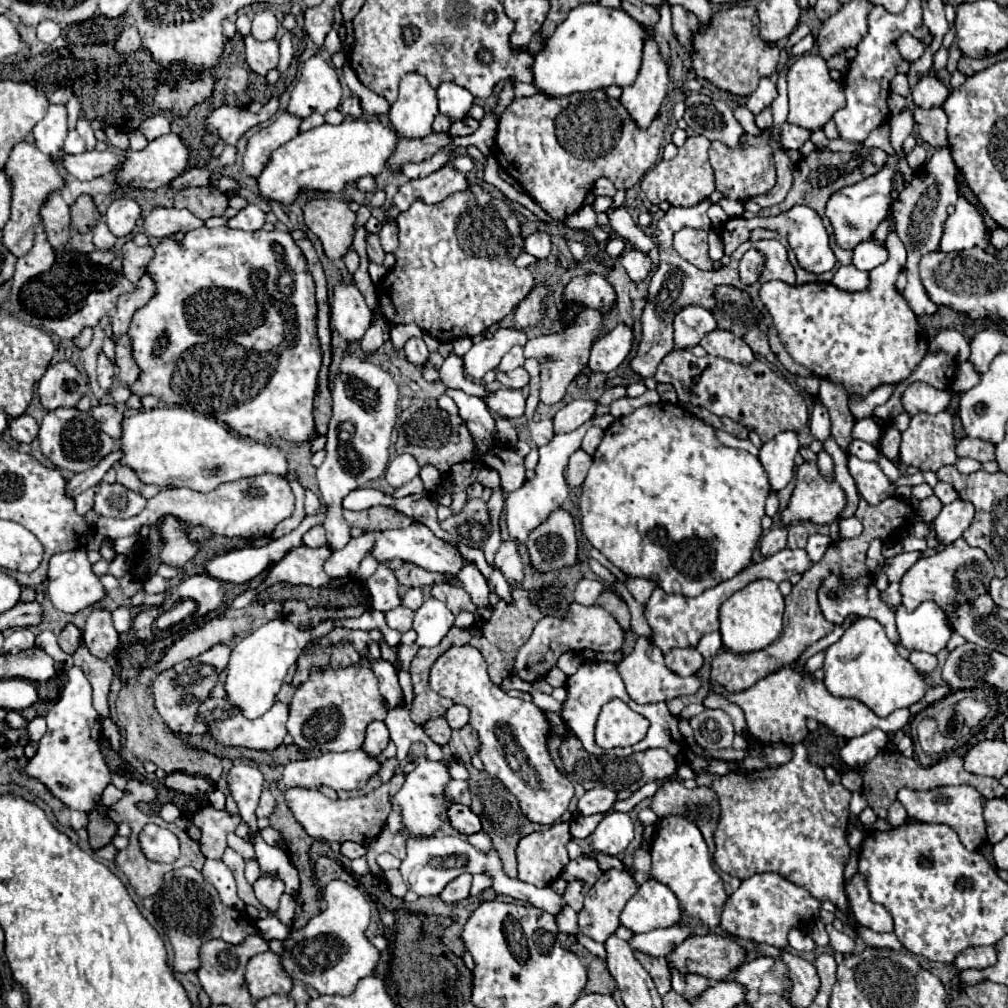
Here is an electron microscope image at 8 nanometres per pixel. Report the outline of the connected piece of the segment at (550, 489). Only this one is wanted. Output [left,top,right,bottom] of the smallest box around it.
[507,413,615,541]

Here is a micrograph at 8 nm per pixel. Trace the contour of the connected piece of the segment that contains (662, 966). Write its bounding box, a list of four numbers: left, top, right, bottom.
[635,951,671,995]

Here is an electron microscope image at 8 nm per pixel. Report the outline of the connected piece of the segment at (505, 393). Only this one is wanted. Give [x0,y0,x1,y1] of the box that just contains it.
[485,389,525,417]

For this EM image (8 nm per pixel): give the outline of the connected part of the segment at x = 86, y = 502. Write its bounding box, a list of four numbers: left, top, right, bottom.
[75,485,99,515]

